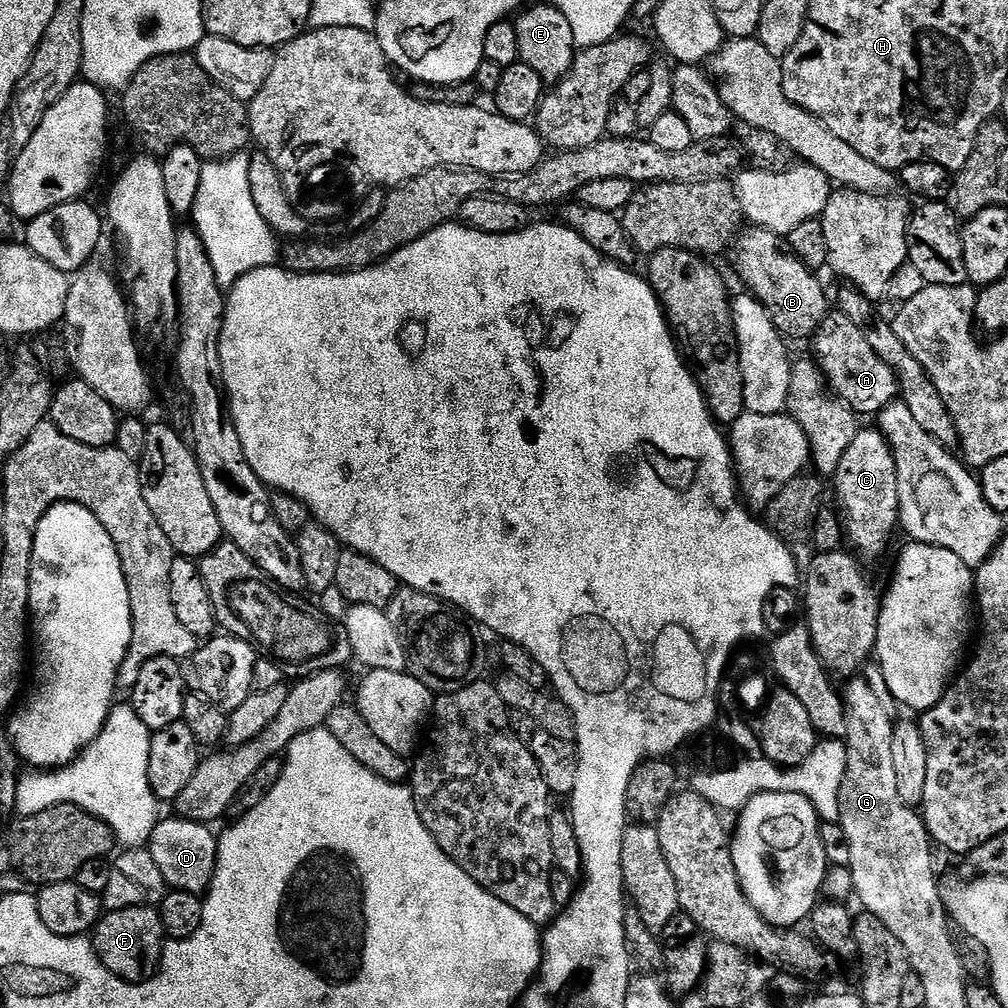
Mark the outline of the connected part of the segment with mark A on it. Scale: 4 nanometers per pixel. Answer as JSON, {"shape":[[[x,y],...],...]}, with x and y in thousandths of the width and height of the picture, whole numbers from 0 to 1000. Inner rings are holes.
{"shape":[[[822,312],[808,334],[809,341],[808,356],[820,375],[822,385],[854,414],[868,414],[893,393],[887,367],[883,367],[883,363],[879,363],[879,359],[867,351],[863,339],[859,339],[859,331],[855,331],[855,327],[847,323],[843,315]]]}

